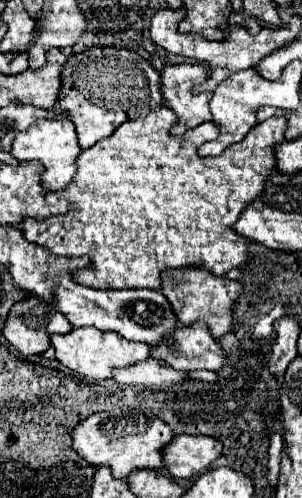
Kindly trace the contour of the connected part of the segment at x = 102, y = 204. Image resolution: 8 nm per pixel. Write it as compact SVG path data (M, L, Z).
M159 106L155 110L151 110L145 118L135 118L135 120L127 120L127 124L121 124L107 140L101 140L99 144L83 150L79 154L79 160L77 160L77 172L75 172L75 180L71 180L71 184L63 190L57 192L57 196L63 196L67 202L71 202L75 206L75 210L69 210L65 214L59 214L59 216L49 216L49 218L43 218L43 220L35 220L35 218L27 218L23 220L21 224L21 232L23 236L29 240L29 242L35 242L35 244L41 244L45 246L47 250L51 250L55 256L83 256L87 254L91 258L91 268L83 268L79 272L73 272L71 278L77 280L81 286L91 286L91 288L148 288L151 290L159 290L159 274L161 270L165 268L181 268L181 266L197 266L197 268L205 268L217 276L223 276L225 272L229 272L231 268L239 268L241 264L245 264L247 260L247 246L249 246L249 240L245 240L243 236L239 238L237 232L233 230L233 224L237 222L239 214L243 212L243 208L247 206L249 200L255 200L261 192L263 192L263 186L265 186L265 180L275 172L275 156L273 156L273 148L277 144L283 142L283 134L285 134L285 120L283 118L267 118L265 122L259 122L241 142L225 148L225 152L221 152L219 156L209 156L209 158L201 158L197 156L197 146L195 144L203 144L207 140L213 140L217 134L219 134L219 126L217 124L211 124L211 122L205 122L205 124L199 124L197 128L191 128L187 130L183 136L181 136L181 142L179 138L171 136L169 134L169 128L175 124L175 114L165 108L165 106Z

